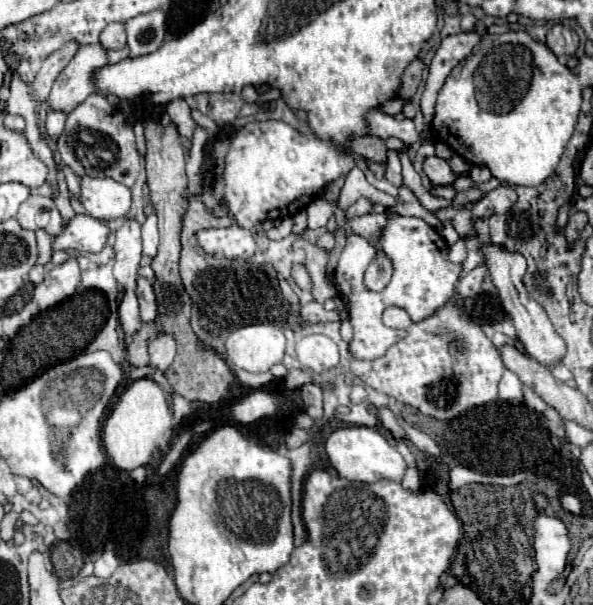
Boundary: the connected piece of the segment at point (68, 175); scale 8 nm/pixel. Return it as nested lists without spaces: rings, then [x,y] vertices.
[[[61,165],[61,171],[63,171],[63,175],[65,175],[65,181],[67,181],[69,191],[71,191],[75,197],[79,197],[79,179],[77,179],[77,175],[75,175],[67,165]]]

